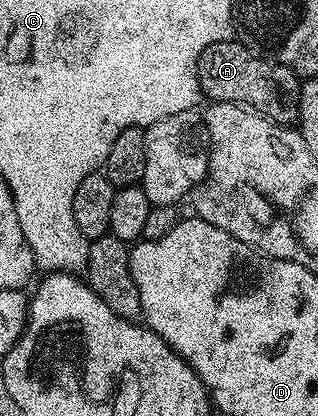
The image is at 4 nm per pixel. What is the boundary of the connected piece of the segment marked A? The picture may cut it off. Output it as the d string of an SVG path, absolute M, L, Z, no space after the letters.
M238 40L217 42L204 52L198 61L198 79L203 95L210 102L239 102L259 110L274 122L294 124L300 108L300 78L292 68L272 62L261 53Z

